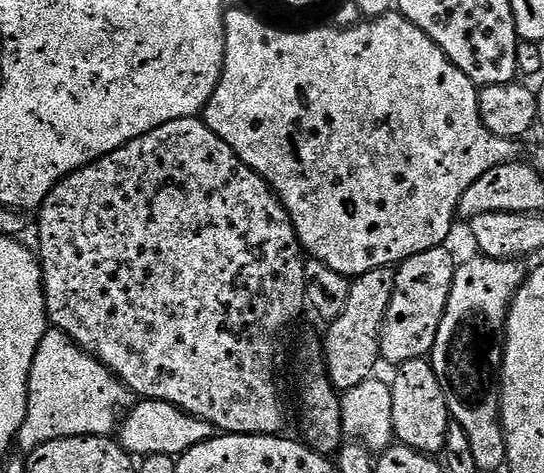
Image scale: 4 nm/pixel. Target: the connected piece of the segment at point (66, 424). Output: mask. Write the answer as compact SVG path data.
M51 328L48 329L47 334L41 340L41 344L37 344L37 356L33 356L33 368L29 372L29 400L27 401L27 418L21 424L19 429L19 435L16 438L16 443L19 448L23 448L26 453L31 453L40 447L41 444L47 444L51 440L57 440L58 438L72 438L73 436L101 436L106 438L114 435L118 431L122 421L127 417L127 411L131 409L133 405L133 395L130 390L127 389L127 385L124 382L120 382L116 378L113 371L108 366L103 366L96 358L91 354L87 354L82 348L77 345L65 332Z

